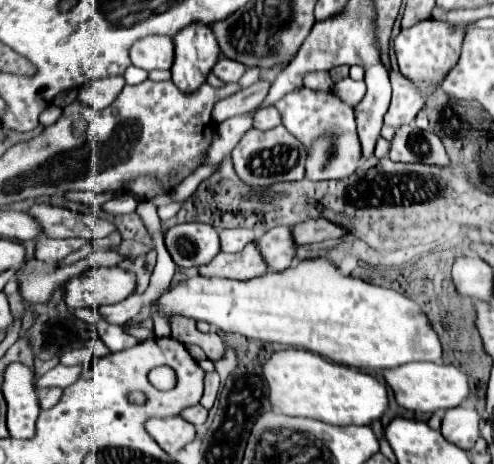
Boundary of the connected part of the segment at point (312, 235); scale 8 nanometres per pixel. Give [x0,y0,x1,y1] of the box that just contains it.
[291,220,347,246]

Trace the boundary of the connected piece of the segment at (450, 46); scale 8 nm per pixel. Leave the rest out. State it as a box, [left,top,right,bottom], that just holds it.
[393,18,463,90]

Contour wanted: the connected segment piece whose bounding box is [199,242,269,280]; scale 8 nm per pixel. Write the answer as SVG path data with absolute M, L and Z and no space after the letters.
M255 242L247 244L243 252L227 254L219 252L215 260L211 260L207 266L199 268L201 276L221 276L229 280L251 280L257 276L263 276L269 268L265 266L263 258L259 256L259 250L255 248Z

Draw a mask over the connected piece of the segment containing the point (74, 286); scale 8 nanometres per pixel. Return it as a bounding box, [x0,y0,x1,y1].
[65,266,137,308]

